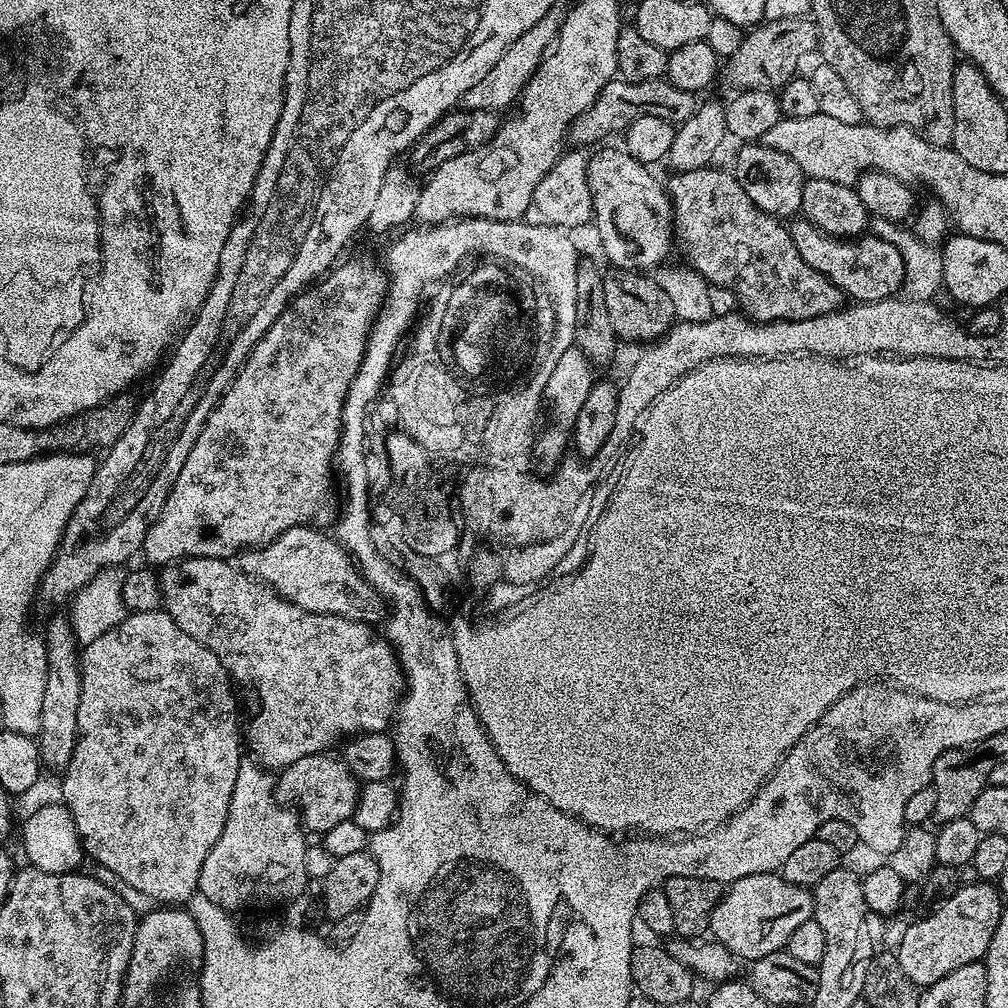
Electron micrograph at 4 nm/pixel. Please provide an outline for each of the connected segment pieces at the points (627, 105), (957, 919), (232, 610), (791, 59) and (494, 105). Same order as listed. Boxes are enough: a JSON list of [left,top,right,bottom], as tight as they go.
[[570,78,698,146],[894,882,1002,986],[159,556,406,770],[722,14,820,92],[462,7,562,114]]

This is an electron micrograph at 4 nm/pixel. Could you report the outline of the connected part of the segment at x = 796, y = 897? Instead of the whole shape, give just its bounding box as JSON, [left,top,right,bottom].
[710,872,813,962]

